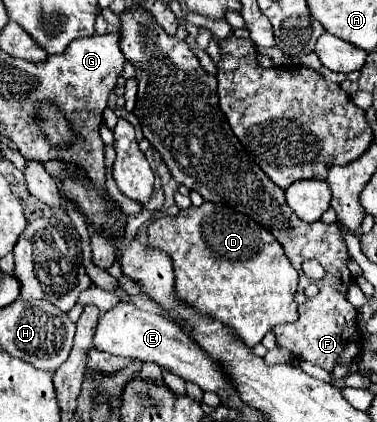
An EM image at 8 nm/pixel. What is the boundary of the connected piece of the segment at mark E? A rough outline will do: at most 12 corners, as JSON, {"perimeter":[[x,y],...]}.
{"perimeter":[[119,303],[93,347],[155,361],[203,391],[233,397],[205,353],[161,315]]}

